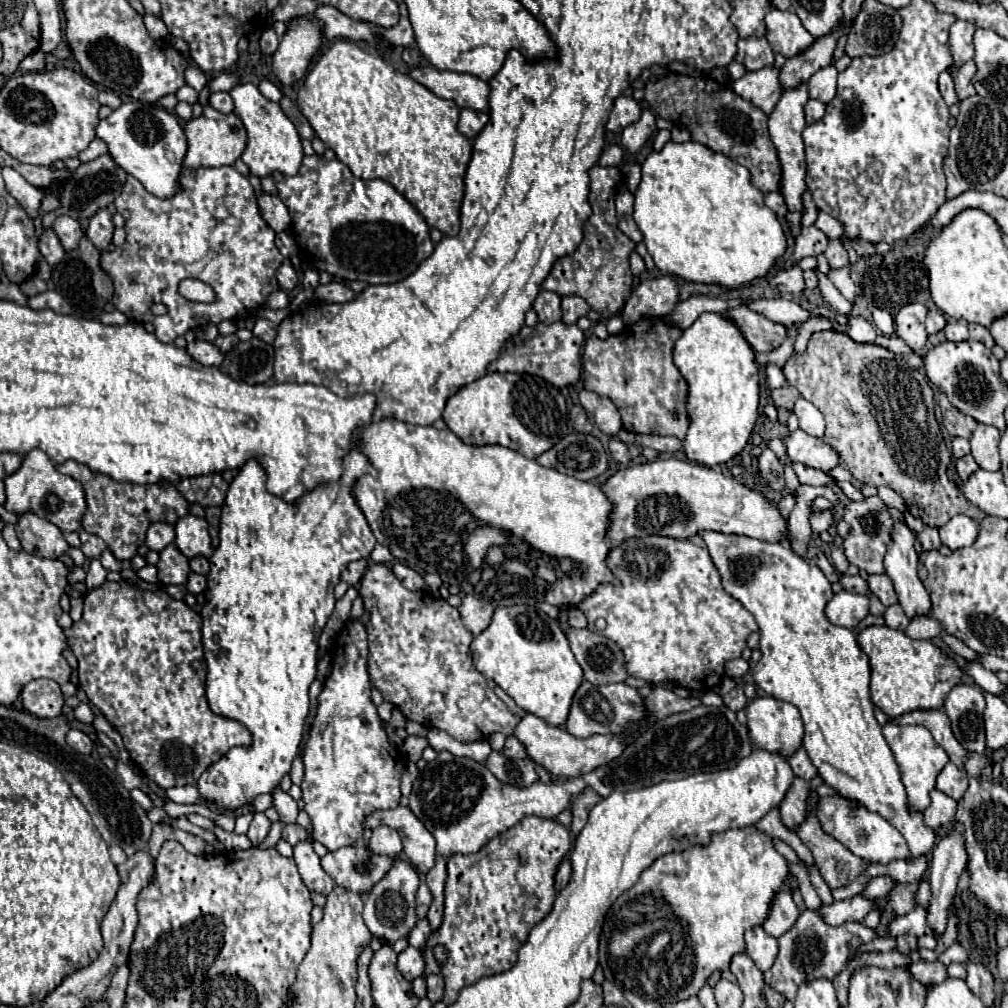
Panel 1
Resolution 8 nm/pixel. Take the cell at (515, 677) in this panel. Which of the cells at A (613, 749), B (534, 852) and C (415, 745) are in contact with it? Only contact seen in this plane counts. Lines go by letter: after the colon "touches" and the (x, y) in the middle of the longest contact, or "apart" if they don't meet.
A: touches (544, 720)
B: apart
C: apart

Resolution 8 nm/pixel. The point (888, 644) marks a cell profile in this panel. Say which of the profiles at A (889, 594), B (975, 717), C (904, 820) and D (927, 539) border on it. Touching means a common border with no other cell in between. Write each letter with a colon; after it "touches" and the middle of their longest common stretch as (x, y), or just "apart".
A: apart
B: touches (949, 692)
C: touches (869, 667)
D: apart

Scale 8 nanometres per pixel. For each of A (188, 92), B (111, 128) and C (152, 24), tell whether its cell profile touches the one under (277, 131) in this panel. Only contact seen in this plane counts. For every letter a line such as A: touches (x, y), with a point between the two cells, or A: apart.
A: apart
B: apart
C: apart

